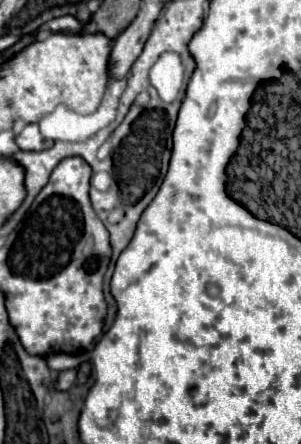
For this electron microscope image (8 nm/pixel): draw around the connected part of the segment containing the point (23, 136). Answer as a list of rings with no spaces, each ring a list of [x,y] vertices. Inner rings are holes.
[[[26,124],[24,130],[16,136],[16,144],[20,150],[46,150],[54,146],[54,140],[44,138],[38,124]]]

